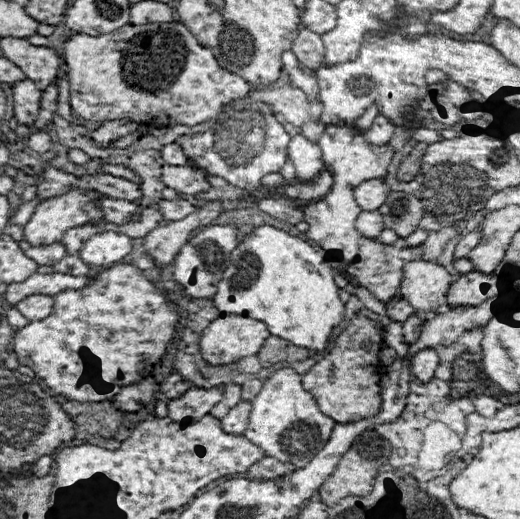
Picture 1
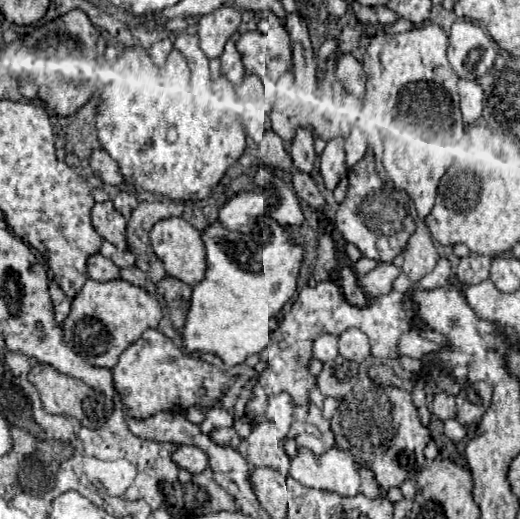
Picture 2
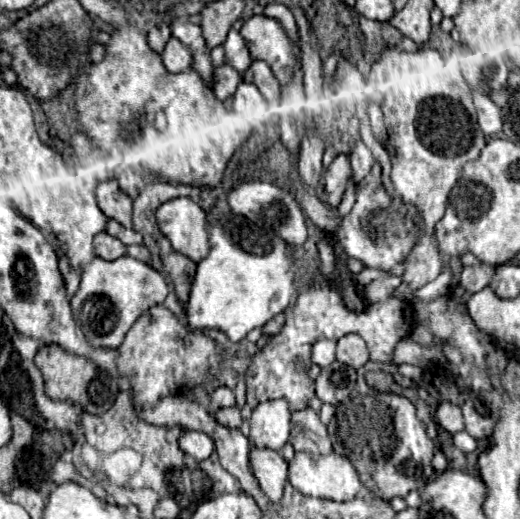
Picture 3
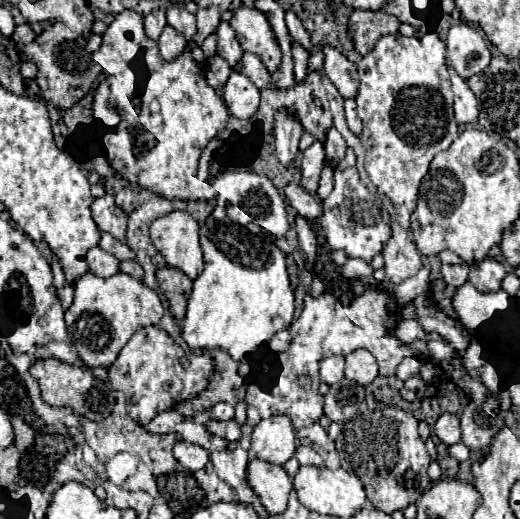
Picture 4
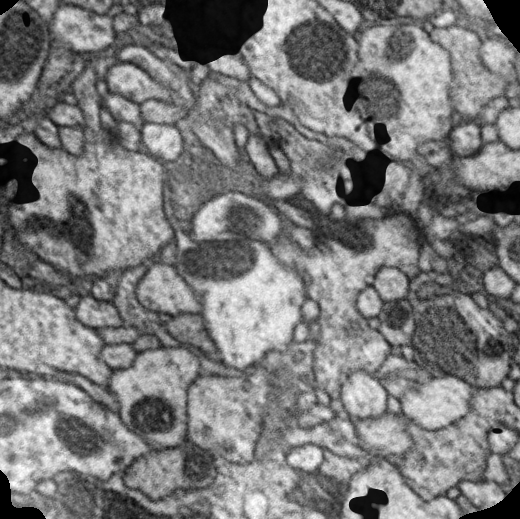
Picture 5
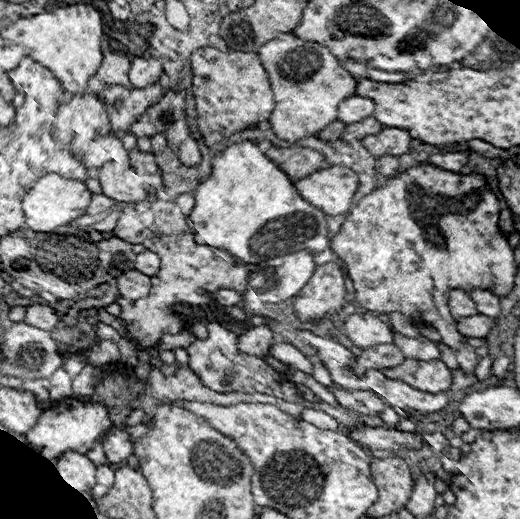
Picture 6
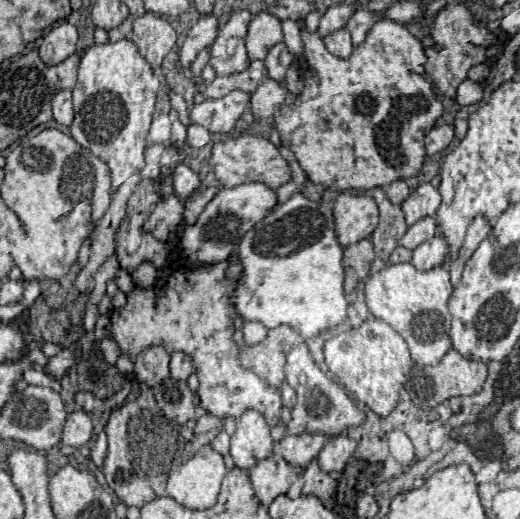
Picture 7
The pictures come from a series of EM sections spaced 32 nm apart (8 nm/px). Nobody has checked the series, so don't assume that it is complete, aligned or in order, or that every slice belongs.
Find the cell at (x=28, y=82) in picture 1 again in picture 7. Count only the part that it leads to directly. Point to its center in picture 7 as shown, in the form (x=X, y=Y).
(x=160, y=1)

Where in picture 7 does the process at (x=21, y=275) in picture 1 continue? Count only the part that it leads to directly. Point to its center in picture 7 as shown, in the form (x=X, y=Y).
(x=354, y=127)

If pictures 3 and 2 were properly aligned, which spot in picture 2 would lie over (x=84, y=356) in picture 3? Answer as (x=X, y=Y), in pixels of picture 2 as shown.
(x=76, y=375)

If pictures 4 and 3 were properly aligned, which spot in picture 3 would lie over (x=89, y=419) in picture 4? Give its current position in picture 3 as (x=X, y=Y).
(x=89, y=411)

